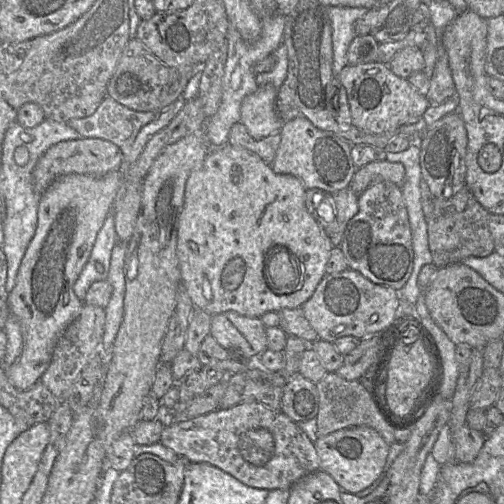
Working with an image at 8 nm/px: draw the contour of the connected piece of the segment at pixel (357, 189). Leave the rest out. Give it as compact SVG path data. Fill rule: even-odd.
M386 159L374 161L356 169L348 187L356 194L361 194L370 185L381 181L389 181L401 187L404 176L403 164Z

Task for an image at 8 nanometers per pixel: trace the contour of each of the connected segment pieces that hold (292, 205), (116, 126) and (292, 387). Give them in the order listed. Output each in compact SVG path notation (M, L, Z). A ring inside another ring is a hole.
M229 144L210 149L203 163L188 177L185 185L184 203L177 222L177 257L181 273L181 284L187 291L195 308L210 315L235 311L248 317L262 316L266 312L280 312L283 309L301 308L314 293L325 276L325 266L334 247L324 230L309 214L305 206L306 188L301 180L289 174L277 174L270 164L265 163L257 154L244 148Z
M106 96L92 115L84 118L70 119L67 124L80 134L80 138L100 138L110 141L117 145L124 154L130 150L141 128L154 120L156 115L157 112L154 111L142 112L132 110ZM128 120L132 123L132 133L130 136L123 136L122 134L124 129L126 129Z
M299 372L294 374L283 388L280 411L296 423L315 418L318 412L316 383Z

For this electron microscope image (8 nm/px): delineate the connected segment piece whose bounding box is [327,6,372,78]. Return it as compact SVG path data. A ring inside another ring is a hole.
M342 6L327 8L333 29L333 74L335 78L337 78L344 67L350 65L347 60L347 52L356 36L355 22L371 8Z

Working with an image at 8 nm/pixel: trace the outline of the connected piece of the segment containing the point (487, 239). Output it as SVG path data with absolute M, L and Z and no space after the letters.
M464 186L450 198L434 197L434 208L427 221L428 245L437 268L461 263L467 257L487 257L496 248L489 231L490 213Z

